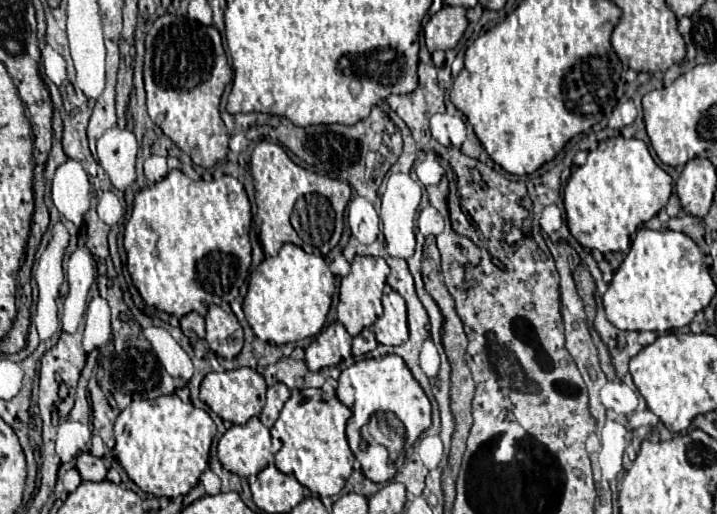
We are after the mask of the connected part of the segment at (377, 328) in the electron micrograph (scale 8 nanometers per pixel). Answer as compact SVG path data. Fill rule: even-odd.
M387 291L383 295L385 313L373 323L373 333L381 345L403 345L409 339L407 307L399 293Z

